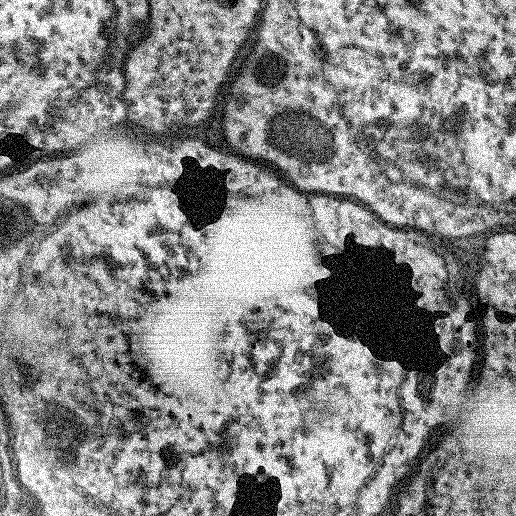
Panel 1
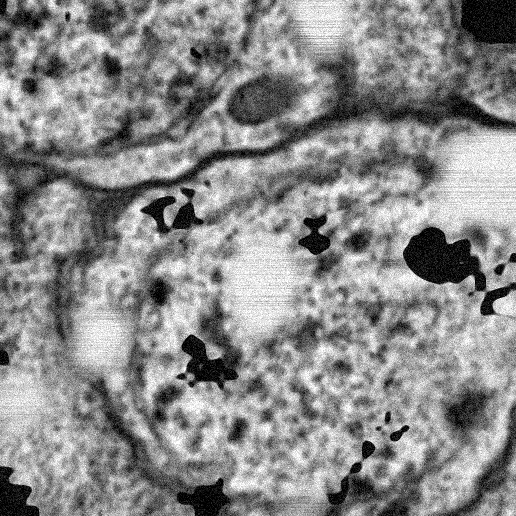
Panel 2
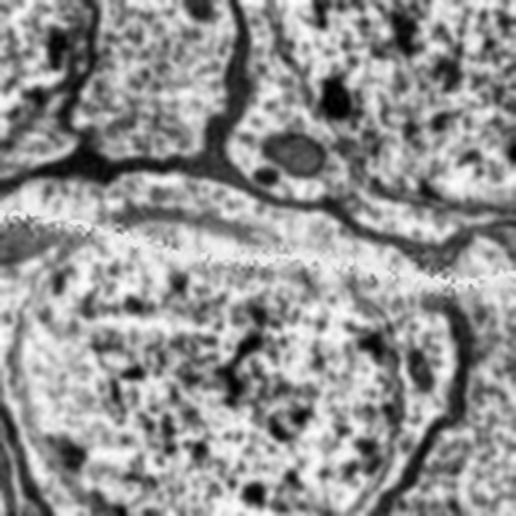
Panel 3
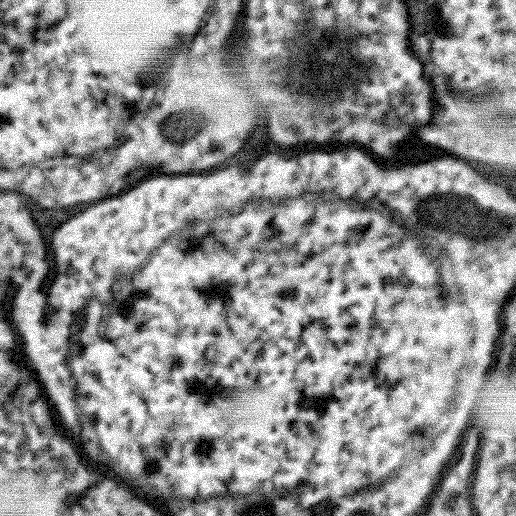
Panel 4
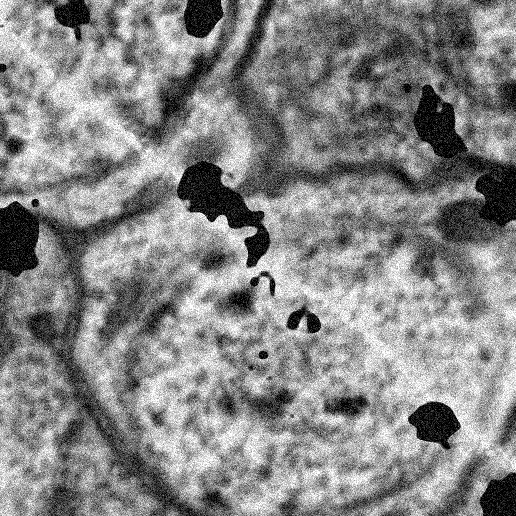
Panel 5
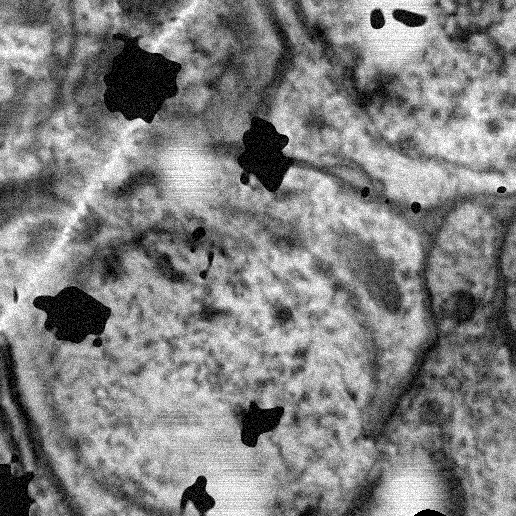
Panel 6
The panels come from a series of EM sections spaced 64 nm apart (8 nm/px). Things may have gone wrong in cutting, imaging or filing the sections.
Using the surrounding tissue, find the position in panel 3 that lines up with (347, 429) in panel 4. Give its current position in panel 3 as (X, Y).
(138, 453)

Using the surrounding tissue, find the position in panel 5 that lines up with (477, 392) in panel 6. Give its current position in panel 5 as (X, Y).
(31, 412)

